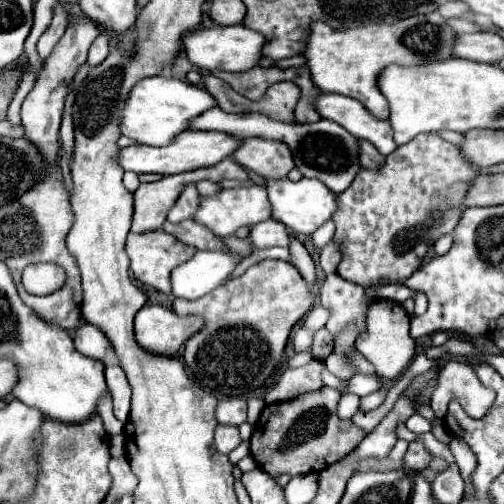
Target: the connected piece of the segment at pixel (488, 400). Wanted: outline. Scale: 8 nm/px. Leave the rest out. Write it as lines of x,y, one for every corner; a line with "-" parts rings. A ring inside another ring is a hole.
449,358
439,372
439,382
431,394
431,408
437,418
445,418
451,400
457,400
471,418
483,418
495,400
495,392
484,389
475,370

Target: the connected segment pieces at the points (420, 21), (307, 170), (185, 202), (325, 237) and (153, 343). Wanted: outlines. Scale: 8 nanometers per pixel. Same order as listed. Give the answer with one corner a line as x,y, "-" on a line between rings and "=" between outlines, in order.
439,12
413,16
395,24
367,24
359,28
333,30
323,22
313,22
311,28
313,32
309,34
303,56
307,58
313,82
323,92
343,94
367,104
365,108
377,118
389,118
387,100
377,86
381,70
385,70
389,64
421,66
425,62
453,58
451,48
455,42
455,32
447,26
445,18
=
219,106
203,112
199,118
191,122
193,130
217,130
217,132
227,132
235,134
239,138
267,138
267,140
279,140
285,142
293,154
297,170
307,176
307,178
319,178
325,182
329,190
335,194
341,194
353,180
355,174
359,172
359,140
353,138
343,126
331,120
317,120
317,122
307,122
307,124
291,124
291,122
279,122
273,120
261,112
243,112
243,114
227,114
=
187,184
185,190
181,192
181,196
177,198
175,206
169,210
169,222
181,222
181,220
187,220
187,218
193,218
195,210
199,206
199,192
195,188
195,184
=
329,220
329,222
325,222
319,230
315,230
315,232
311,234
315,248
323,248
323,246
327,246
327,242
331,242
333,234
335,234
335,224
=
145,304
135,316
135,340
149,354
175,356
201,326
197,316
177,316
165,306

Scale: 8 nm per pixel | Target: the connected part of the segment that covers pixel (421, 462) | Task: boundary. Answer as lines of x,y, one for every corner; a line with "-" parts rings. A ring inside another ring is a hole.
413,440
405,454
405,468
411,472
421,472
431,464
431,454
421,440

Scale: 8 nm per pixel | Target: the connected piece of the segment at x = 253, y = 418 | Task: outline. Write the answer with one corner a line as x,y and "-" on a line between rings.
249,398
249,418
247,418
249,424
255,424
259,420
263,406
265,406
265,402
261,398

